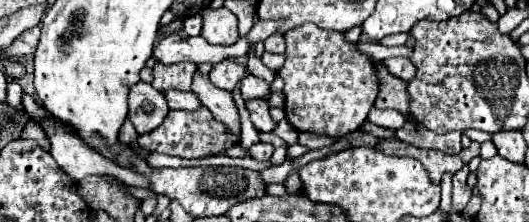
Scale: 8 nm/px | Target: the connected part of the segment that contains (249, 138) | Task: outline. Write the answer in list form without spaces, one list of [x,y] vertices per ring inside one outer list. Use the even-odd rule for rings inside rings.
[[[239,85],[236,86],[231,93],[241,117],[241,145],[243,145],[245,149],[249,149],[253,143],[259,141],[259,131],[257,131],[257,129],[253,127],[253,123],[249,121],[248,111],[245,106],[245,101],[241,96]]]

